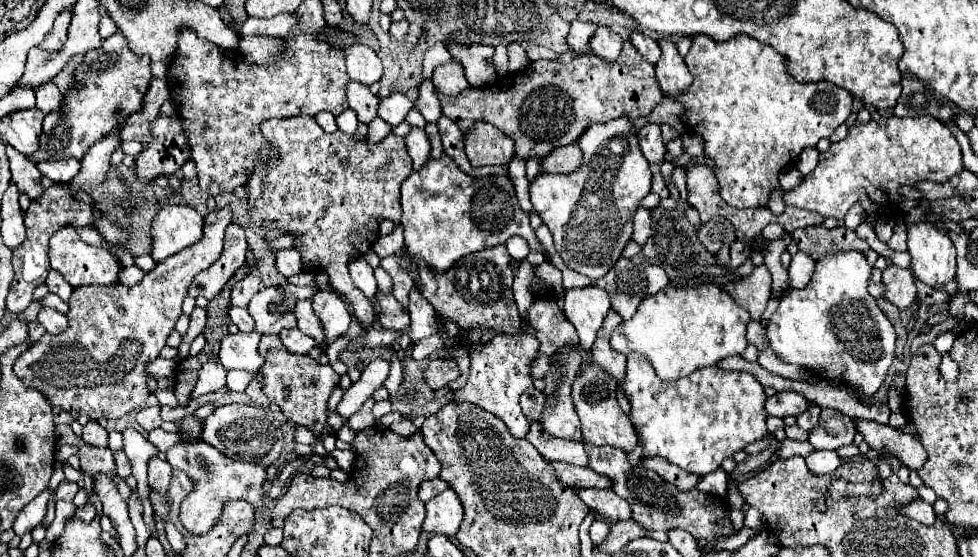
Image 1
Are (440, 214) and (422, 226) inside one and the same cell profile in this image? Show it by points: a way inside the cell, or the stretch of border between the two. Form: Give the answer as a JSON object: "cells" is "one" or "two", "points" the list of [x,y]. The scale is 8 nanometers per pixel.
{"cells":"one","points":[[428,206]]}

